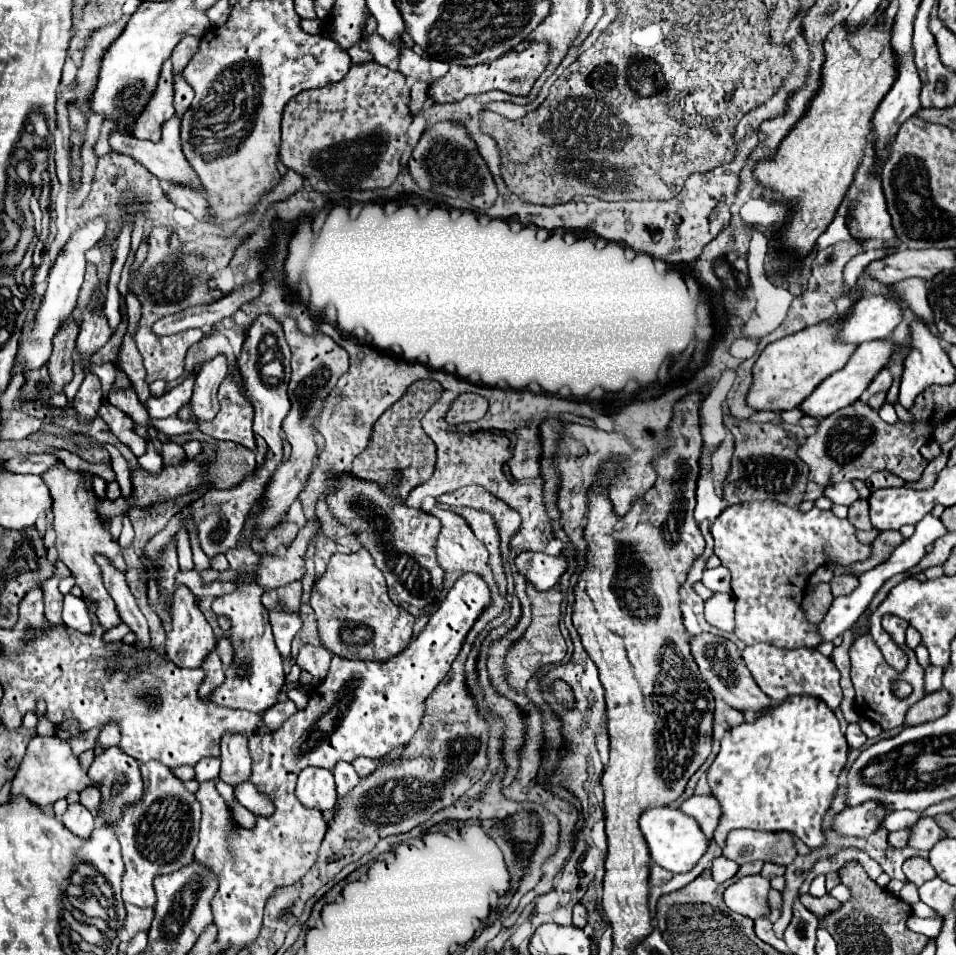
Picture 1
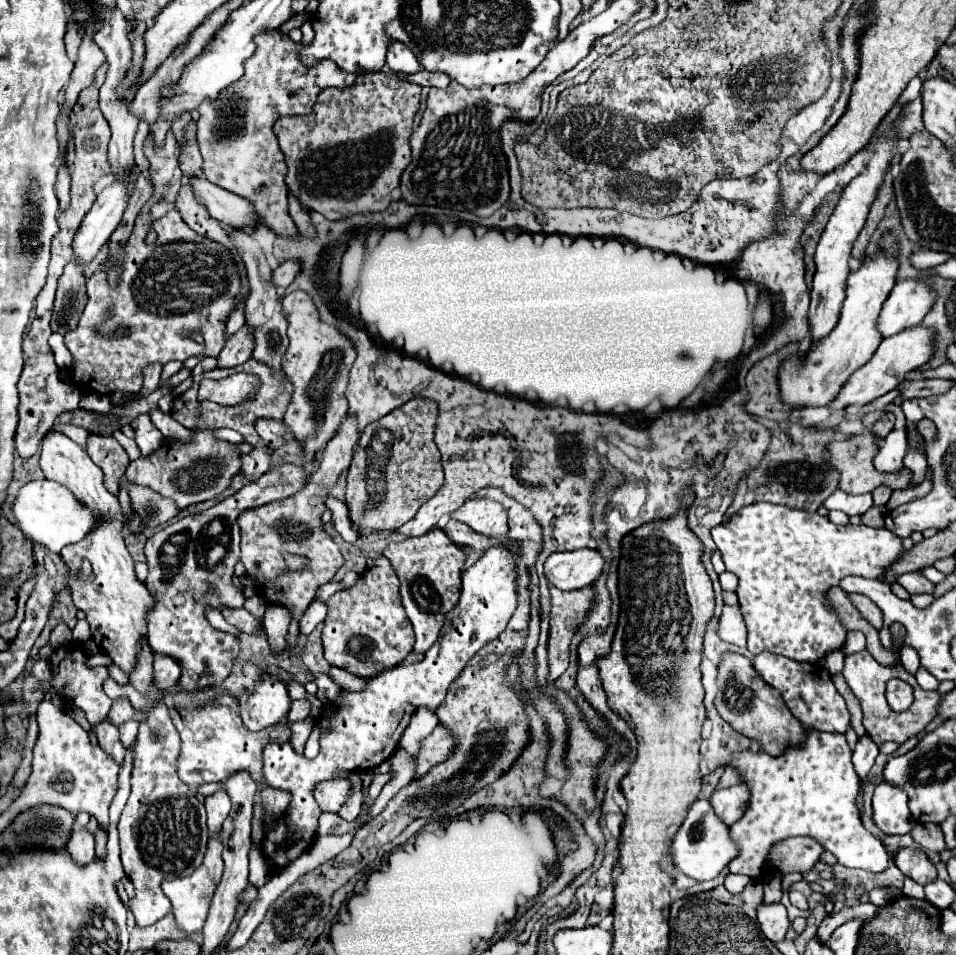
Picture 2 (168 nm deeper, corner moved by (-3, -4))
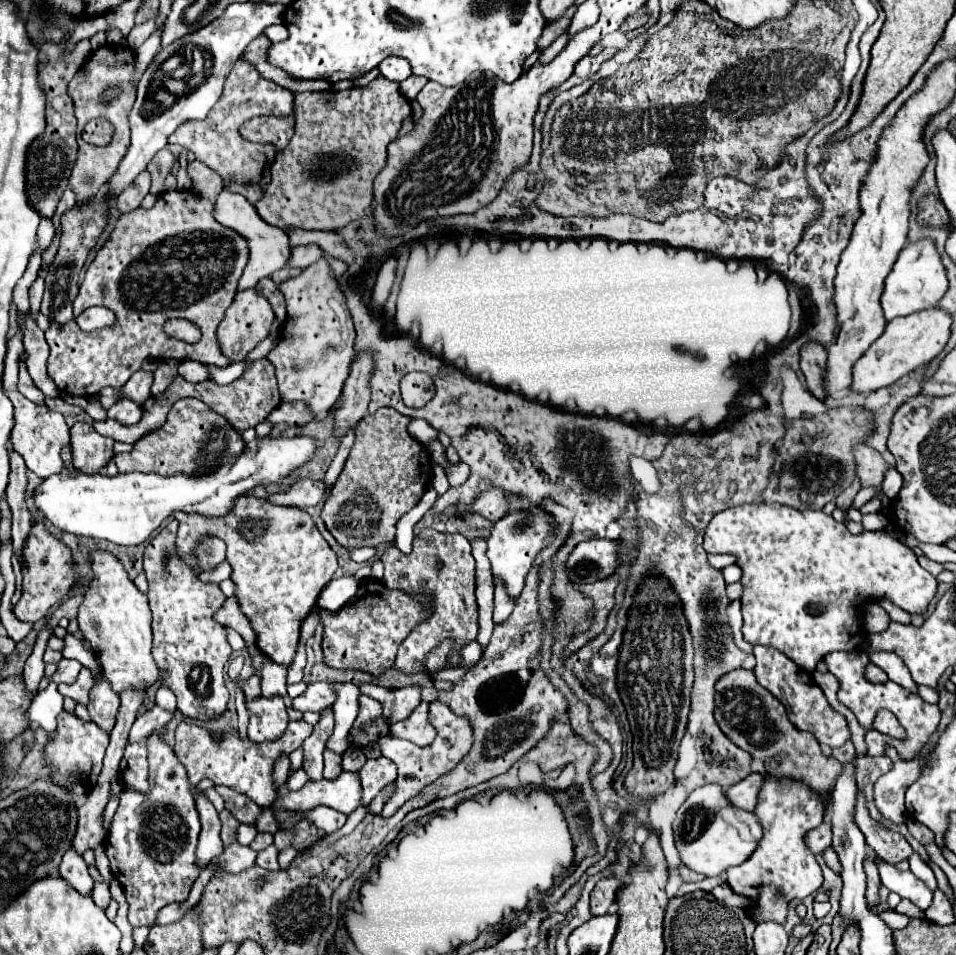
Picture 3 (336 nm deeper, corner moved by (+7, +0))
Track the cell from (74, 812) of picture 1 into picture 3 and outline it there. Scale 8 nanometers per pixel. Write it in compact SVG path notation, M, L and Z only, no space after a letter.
M67 850L59 864L59 874L81 894L91 894L93 878L87 872L87 864L77 850Z

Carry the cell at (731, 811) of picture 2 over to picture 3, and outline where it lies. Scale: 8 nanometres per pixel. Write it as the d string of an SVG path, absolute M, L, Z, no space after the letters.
M749 774L743 780L731 784L725 790L725 796L727 796L729 804L735 806L735 808L753 812L753 806L757 804L757 790L759 790L761 782L763 782L761 774Z

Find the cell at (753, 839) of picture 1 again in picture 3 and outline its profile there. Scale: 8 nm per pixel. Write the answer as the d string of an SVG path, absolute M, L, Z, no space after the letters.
M825 820L819 828L813 828L805 836L805 844L813 854L823 852L825 848L831 846L831 830L829 830L829 820Z

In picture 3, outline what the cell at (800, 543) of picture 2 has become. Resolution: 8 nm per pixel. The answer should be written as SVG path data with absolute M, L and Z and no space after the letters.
M743 504L715 514L705 530L703 548L709 554L735 556L735 564L743 570L743 638L753 646L761 644L783 652L797 666L809 672L813 672L815 664L829 652L857 650L861 642L865 642L867 630L861 620L863 606L855 604L855 596L865 596L875 602L879 598L889 598L911 614L923 614L937 590L935 576L919 566L915 552L907 548L897 534L887 530L863 530L861 534L851 534L843 522L837 522L823 512L799 512L781 504Z

